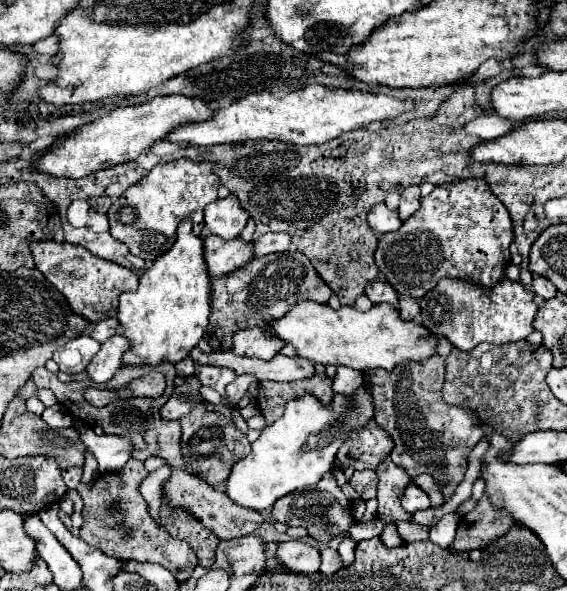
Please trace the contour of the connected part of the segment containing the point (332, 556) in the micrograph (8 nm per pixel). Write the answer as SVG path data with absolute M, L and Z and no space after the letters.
M324 547L324 549L320 551L320 555L322 555L320 573L324 573L324 575L332 575L332 573L336 573L336 571L340 571L340 569L344 567L344 565L342 565L342 559L340 559L340 553L338 553L338 551Z

